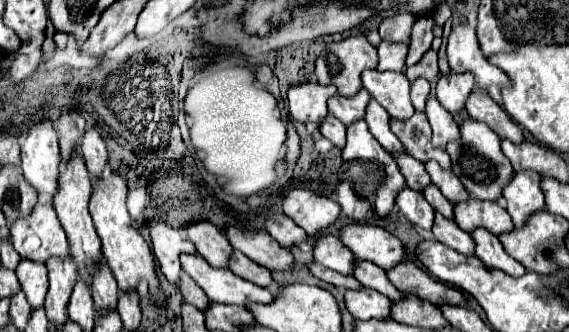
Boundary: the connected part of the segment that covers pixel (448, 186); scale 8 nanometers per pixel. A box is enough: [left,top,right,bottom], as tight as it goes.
[423,161,469,203]

